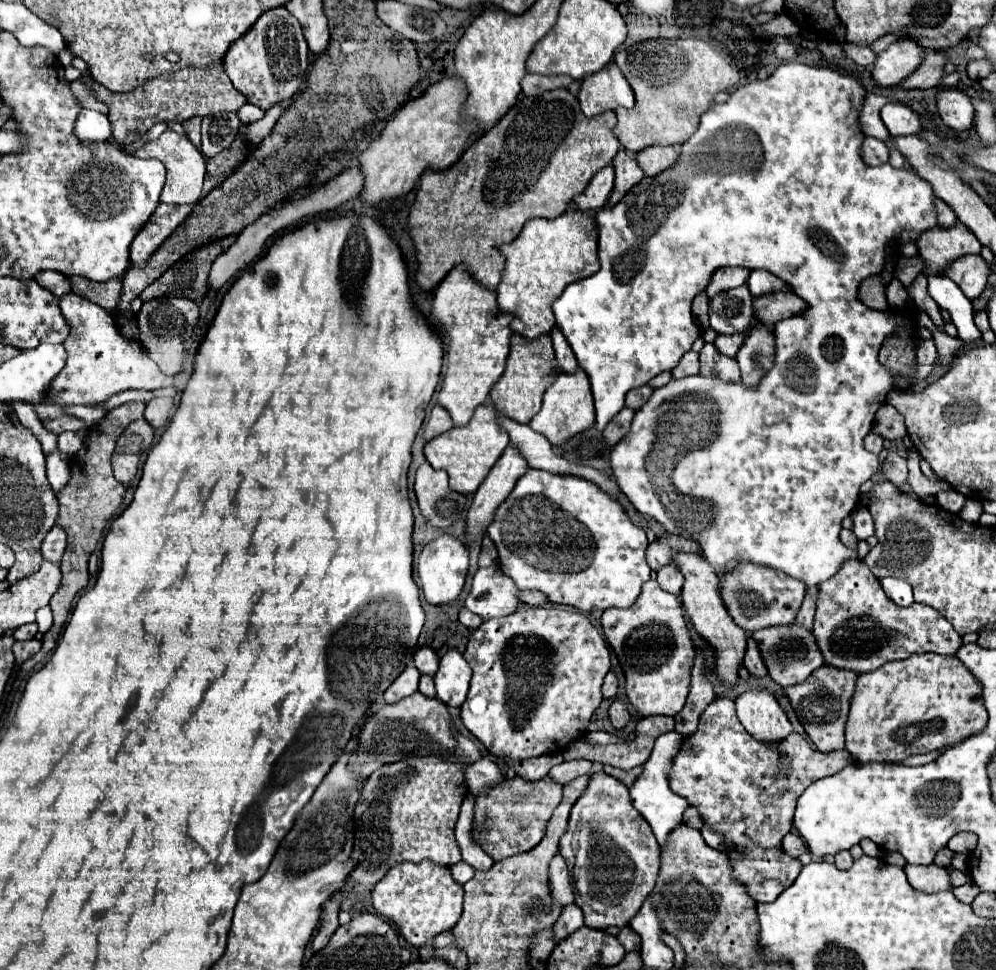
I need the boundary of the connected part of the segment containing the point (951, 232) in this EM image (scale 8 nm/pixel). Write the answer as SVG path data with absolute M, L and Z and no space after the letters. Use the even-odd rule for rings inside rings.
M956 221L952 227L932 227L928 231L924 231L918 241L918 251L920 257L926 263L926 271L924 275L940 275L942 269L968 253L980 253L980 241L976 239L976 235L972 235L972 231Z

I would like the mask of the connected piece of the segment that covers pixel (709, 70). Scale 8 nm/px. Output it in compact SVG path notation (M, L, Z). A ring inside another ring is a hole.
M648 39L626 47L614 55L614 63L620 67L624 77L636 95L636 105L632 109L618 107L618 125L614 135L626 151L638 153L642 147L650 145L682 145L698 129L700 115L712 107L712 99L720 91L728 91L738 83L738 69L706 41L702 39Z

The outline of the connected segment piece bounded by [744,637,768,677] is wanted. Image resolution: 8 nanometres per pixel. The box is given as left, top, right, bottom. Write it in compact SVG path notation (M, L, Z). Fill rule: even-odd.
M752 637L748 639L748 649L746 649L744 665L746 665L748 673L750 673L750 675L754 675L754 677L766 677L766 675L768 675L768 671L766 671L764 663L762 663L760 651L758 651L758 647L756 647L756 643L754 643L754 639L752 639Z

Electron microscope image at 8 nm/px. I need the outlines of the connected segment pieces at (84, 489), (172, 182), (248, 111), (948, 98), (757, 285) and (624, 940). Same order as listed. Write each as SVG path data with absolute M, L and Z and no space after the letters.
M142 401L126 403L126 405L120 405L118 409L108 411L102 421L98 421L94 427L88 427L88 437L84 439L82 449L76 453L76 457L72 455L68 459L72 475L70 475L68 485L58 493L60 515L56 519L56 523L66 531L68 547L66 547L64 557L62 557L62 581L60 581L60 587L50 599L50 607L52 607L52 613L54 613L54 625L44 635L40 653L34 655L28 663L22 665L24 671L32 671L34 665L42 663L54 651L56 641L58 641L58 637L62 633L62 627L64 627L64 623L66 623L66 619L70 615L74 597L88 585L88 557L96 549L98 539L104 533L104 527L110 523L110 519L114 517L114 513L120 507L122 497L124 497L124 485L114 479L110 457L112 457L112 451L116 447L116 439L120 437L124 427L130 425L132 421L136 421L136 419L142 419L142 417L144 417L144 403Z
M166 129L156 141L150 141L146 145L142 145L136 153L136 157L142 159L158 159L160 163L164 163L166 167L166 185L162 189L160 201L162 203L198 203L202 197L202 181L206 175L206 159L200 153L200 149L196 145L192 145L188 139L184 139L182 135L178 135L172 129Z
M246 103L240 111L238 111L238 117L240 117L240 121L242 123L252 123L252 121L258 121L258 119L262 119L264 117L264 111L262 109L258 109L256 105L250 105L250 103Z
M944 89L936 95L936 105L938 105L938 113L940 113L942 121L948 127L952 127L956 131L972 127L974 107L972 107L968 95L964 95L964 91Z
M764 269L752 271L750 277L748 277L748 289L750 289L752 295L768 295L768 293L780 291L784 287L786 285L778 277L774 277L772 273L768 273Z
M629 926L622 928L617 937L624 946L626 952L640 950L641 938Z

